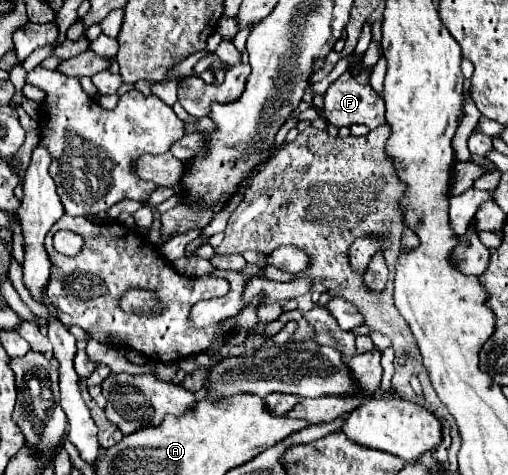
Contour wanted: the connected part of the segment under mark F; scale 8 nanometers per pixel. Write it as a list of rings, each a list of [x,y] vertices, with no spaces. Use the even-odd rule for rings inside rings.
[[[370,70],[352,78],[344,72],[324,94],[326,118],[332,126],[364,124],[376,128],[384,122],[384,100],[368,84]]]

